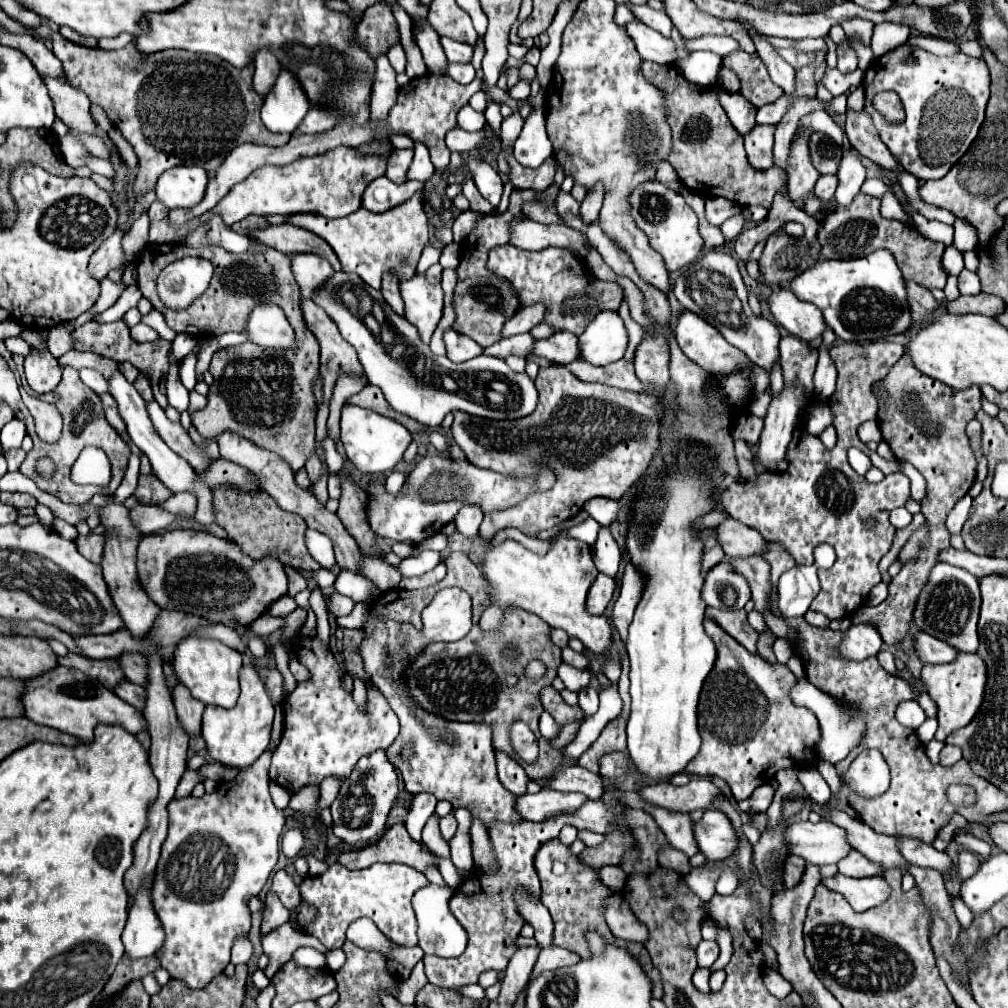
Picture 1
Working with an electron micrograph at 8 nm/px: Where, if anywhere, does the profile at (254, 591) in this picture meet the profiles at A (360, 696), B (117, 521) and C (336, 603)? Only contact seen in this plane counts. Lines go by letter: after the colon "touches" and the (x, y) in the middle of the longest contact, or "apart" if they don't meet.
A: apart
B: touches (139, 580)
C: apart

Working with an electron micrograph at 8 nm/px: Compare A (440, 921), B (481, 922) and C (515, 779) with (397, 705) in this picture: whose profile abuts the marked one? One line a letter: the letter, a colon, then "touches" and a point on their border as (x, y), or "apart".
A: apart
B: touches (503, 822)
C: touches (499, 779)

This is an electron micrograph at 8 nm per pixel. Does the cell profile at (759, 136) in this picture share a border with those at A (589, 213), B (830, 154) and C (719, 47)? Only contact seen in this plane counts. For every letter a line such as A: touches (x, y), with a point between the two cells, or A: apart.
A: apart
B: apart
C: apart

